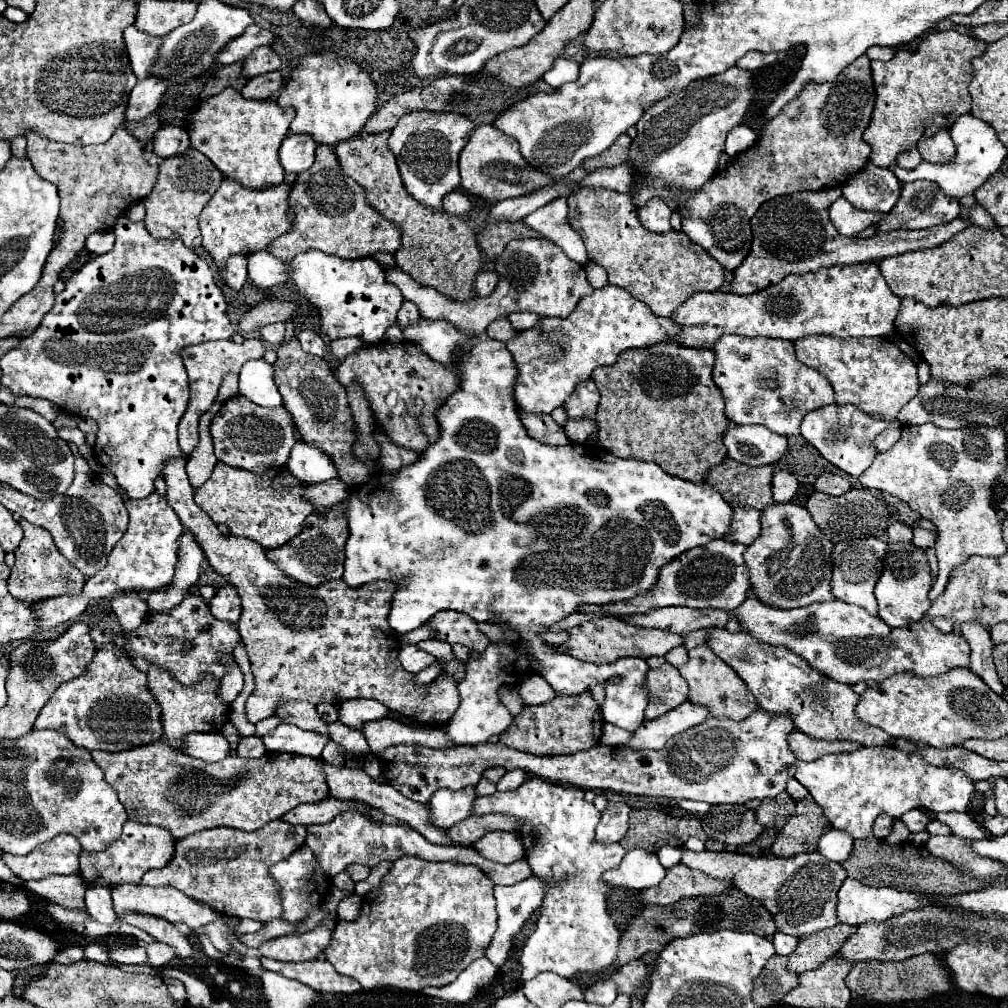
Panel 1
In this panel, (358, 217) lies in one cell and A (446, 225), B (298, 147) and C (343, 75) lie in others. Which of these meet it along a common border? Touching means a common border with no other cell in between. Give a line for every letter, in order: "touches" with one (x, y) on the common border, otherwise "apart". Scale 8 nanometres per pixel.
A: touches (369, 199)
B: touches (310, 166)
C: touches (326, 144)

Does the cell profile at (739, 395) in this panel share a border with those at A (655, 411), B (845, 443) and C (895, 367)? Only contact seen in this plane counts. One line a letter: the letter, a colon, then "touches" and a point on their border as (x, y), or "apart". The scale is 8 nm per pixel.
A: touches (718, 386)
B: touches (811, 411)
C: touches (816, 371)

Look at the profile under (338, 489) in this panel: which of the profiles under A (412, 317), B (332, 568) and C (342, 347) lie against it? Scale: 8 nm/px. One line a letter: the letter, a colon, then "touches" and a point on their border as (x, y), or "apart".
A: apart
B: touches (331, 505)
C: apart

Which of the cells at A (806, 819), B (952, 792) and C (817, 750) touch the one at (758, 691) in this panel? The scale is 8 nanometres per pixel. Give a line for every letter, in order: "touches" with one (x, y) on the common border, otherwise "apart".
A: apart
B: touches (877, 746)
C: touches (830, 740)

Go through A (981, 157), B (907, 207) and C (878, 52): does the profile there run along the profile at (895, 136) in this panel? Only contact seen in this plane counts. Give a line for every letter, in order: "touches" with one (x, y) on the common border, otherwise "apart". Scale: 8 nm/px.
A: touches (958, 118)
B: apart
C: touches (885, 61)

